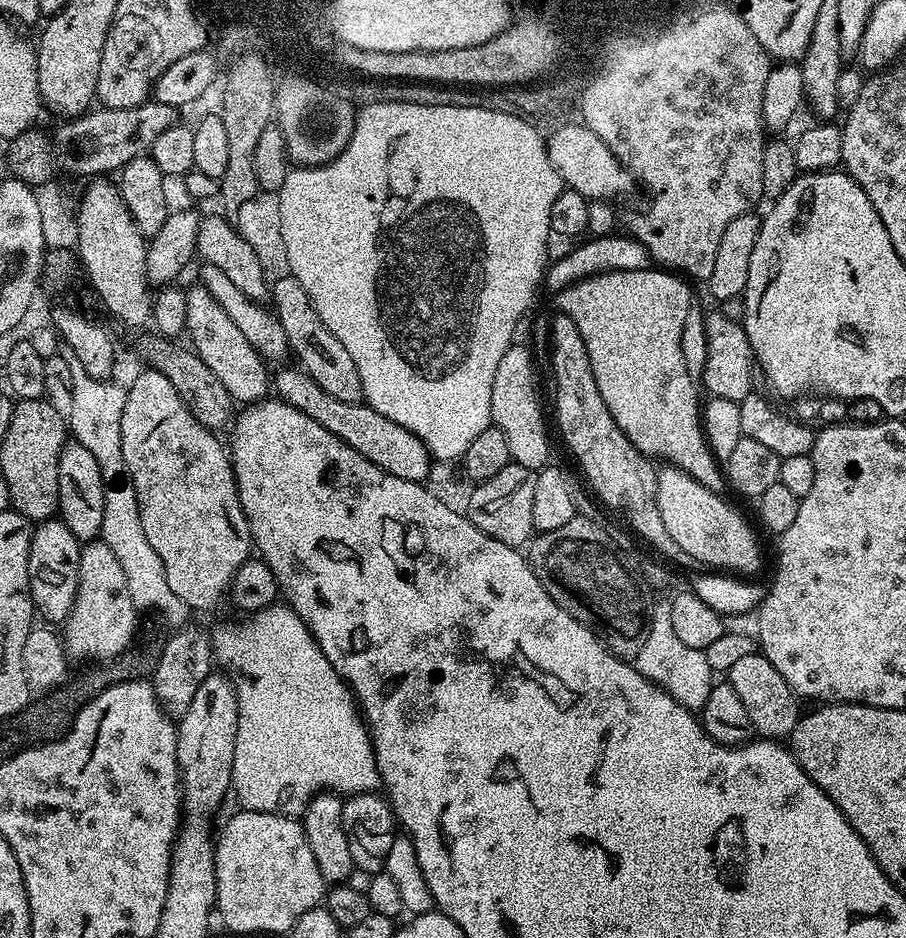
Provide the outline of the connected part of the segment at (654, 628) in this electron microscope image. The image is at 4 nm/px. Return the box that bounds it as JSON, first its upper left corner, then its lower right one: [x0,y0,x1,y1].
[634,602,714,710]

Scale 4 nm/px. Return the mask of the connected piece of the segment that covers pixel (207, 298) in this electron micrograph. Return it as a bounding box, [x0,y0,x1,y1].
[184,286,270,406]

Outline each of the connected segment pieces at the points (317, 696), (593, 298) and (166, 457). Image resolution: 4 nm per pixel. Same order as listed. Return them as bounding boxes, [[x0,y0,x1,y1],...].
[[210,602,382,818],[554,266,726,494],[122,366,254,610]]

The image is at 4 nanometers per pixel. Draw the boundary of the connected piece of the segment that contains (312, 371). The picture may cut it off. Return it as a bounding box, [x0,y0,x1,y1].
[270,275,364,403]

